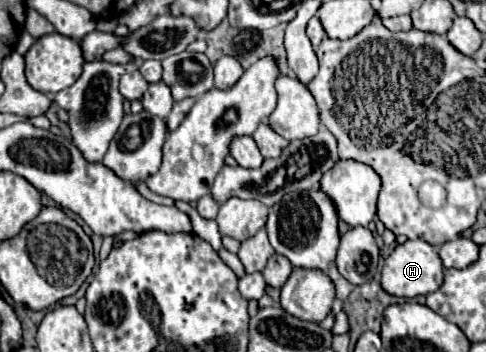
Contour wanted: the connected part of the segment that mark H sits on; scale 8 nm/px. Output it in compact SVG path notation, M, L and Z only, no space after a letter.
M416 238L416 240L406 240L404 244L398 244L394 252L386 258L384 268L382 268L382 288L388 294L400 296L400 298L416 298L420 294L432 294L442 286L444 278L444 266L438 254L438 248Z

